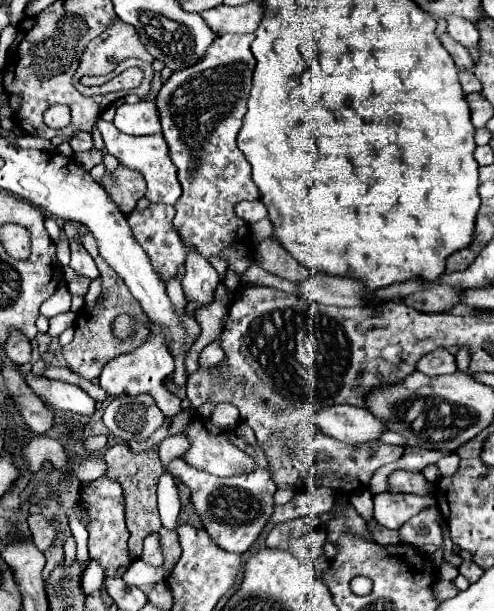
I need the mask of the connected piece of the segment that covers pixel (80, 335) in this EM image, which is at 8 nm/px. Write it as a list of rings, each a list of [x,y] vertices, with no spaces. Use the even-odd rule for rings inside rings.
[[[84,233],[80,235],[80,238],[82,245],[86,251],[94,257],[94,261],[96,261],[96,265],[98,265],[98,269],[100,269],[102,293],[100,293],[96,305],[88,309],[88,313],[86,313],[86,307],[78,313],[78,319],[76,319],[76,323],[74,323],[74,325],[76,325],[74,341],[68,343],[68,345],[64,345],[64,347],[62,347],[62,353],[64,353],[64,358],[66,363],[68,363],[68,369],[70,369],[72,373],[76,373],[76,375],[80,375],[80,377],[84,377],[84,379],[88,379],[88,381],[94,381],[94,379],[98,379],[104,363],[108,363],[110,359],[114,359],[114,357],[118,357],[118,355],[122,355],[122,353],[130,353],[130,351],[138,349],[142,343],[146,343],[150,331],[148,331],[148,325],[146,325],[146,321],[148,321],[146,313],[142,311],[140,303],[130,295],[126,283],[124,283],[124,281],[116,275],[116,271],[104,261],[104,257],[102,257],[100,251],[98,251],[96,239],[92,239],[90,233]],[[122,313],[128,313],[128,315],[132,315],[132,317],[136,319],[136,335],[134,335],[134,339],[130,339],[130,341],[120,341],[120,339],[116,339],[116,337],[112,335],[112,321],[114,321],[116,315],[122,315]]]

